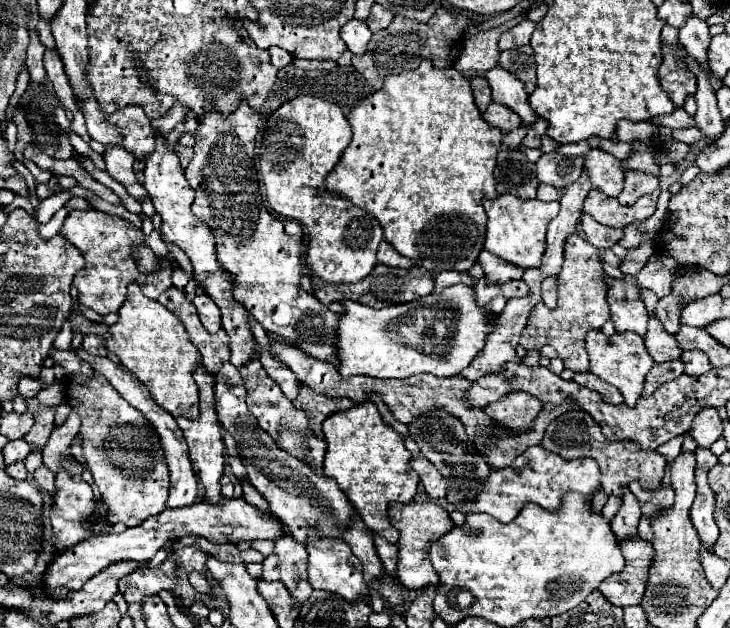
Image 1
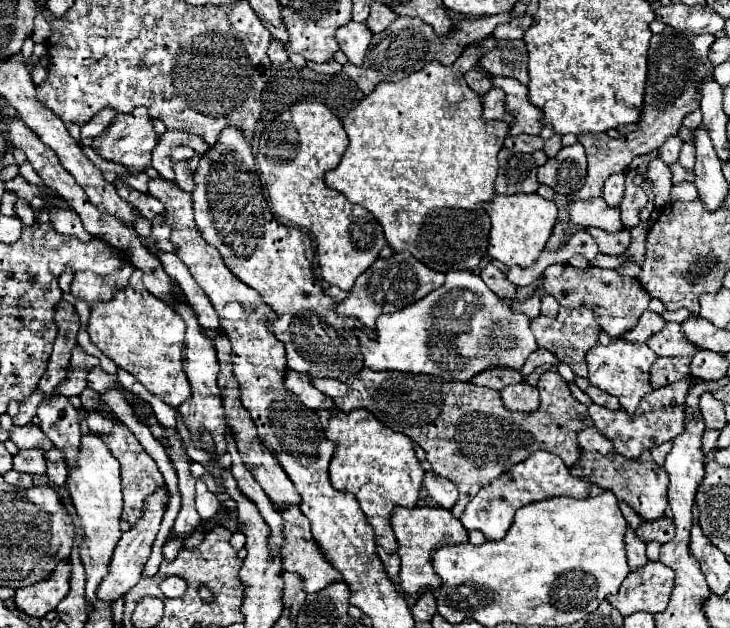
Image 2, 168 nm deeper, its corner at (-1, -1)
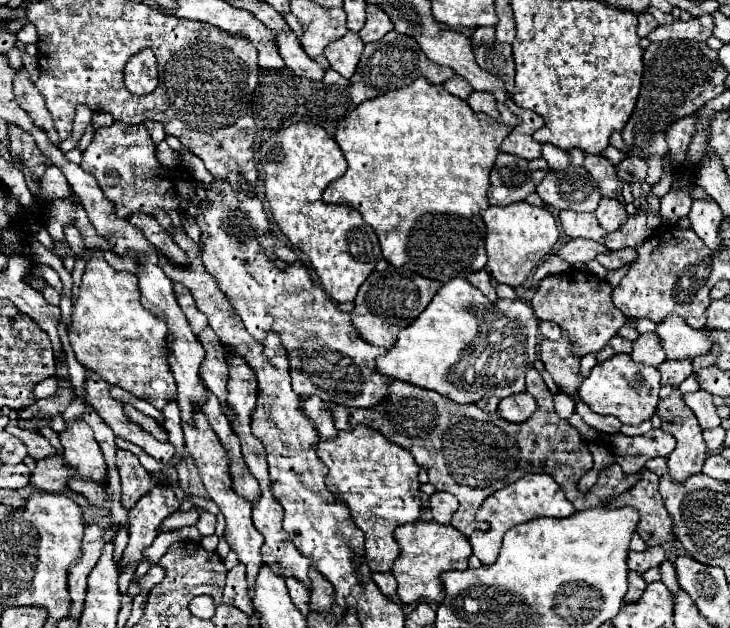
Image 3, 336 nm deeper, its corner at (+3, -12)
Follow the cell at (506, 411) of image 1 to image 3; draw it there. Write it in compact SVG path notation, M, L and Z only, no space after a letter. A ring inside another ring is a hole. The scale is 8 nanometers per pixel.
M528 392L502 398L498 404L498 414L510 422L526 422L534 414L534 410L536 400Z

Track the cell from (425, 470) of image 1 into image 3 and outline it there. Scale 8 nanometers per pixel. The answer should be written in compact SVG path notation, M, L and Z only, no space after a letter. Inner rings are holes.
M434 492L430 496L430 510L436 522L440 524L450 524L452 514L458 508L458 500L454 496L450 496L448 492Z

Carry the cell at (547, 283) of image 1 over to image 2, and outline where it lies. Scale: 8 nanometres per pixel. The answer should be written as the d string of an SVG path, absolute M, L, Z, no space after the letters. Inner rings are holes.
M542 297L542 309L540 309L542 315L556 317L558 309L560 309L560 305L558 305L558 301L554 301L554 297Z

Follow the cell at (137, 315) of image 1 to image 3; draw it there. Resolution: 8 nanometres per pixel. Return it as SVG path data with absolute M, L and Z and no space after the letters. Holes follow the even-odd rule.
M96 250L86 262L68 336L82 366L94 370L106 382L150 402L154 408L164 410L168 402L176 400L176 384L168 366L166 324L142 308L136 280L130 272L110 268L102 252Z

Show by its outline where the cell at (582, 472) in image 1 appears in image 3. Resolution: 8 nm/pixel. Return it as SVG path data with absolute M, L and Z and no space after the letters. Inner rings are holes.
M530 474L522 476L522 480L516 480L514 484L494 492L494 496L488 496L482 504L482 508L476 512L476 522L482 524L470 534L470 546L474 554L480 558L482 564L492 564L498 558L498 550L502 544L502 536L506 530L510 530L516 524L540 518L540 516L552 516L552 518L566 518L574 512L574 506L566 500L562 488L558 488L558 482L552 476L546 474Z

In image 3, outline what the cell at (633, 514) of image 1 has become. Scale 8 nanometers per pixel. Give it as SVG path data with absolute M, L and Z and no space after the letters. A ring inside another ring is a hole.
M628 572L628 592L626 592L624 600L630 600L630 602L638 600L642 596L644 588L646 588L644 578L638 576L638 572Z

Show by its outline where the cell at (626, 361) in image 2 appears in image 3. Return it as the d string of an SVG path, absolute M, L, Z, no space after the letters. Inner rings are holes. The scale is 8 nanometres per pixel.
M618 354L608 358L602 364L596 364L592 372L584 378L582 388L578 390L580 398L598 414L612 414L622 424L638 426L642 420L652 418L658 406L660 376L654 366L634 362L630 354Z

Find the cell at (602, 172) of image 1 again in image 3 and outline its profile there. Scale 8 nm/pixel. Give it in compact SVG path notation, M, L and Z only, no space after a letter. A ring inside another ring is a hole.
M602 198L594 214L596 214L600 226L602 226L606 232L618 230L618 228L626 222L626 218L628 218L624 206L622 206L618 200L614 200L614 198Z

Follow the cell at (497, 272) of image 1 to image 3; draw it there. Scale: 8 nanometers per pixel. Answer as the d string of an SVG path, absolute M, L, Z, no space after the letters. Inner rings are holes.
M576 238L576 240L570 240L568 244L564 244L558 250L558 256L574 266L580 262L586 264L586 262L594 260L598 252L608 252L608 248L604 244L598 244L598 242L588 240L588 238Z

